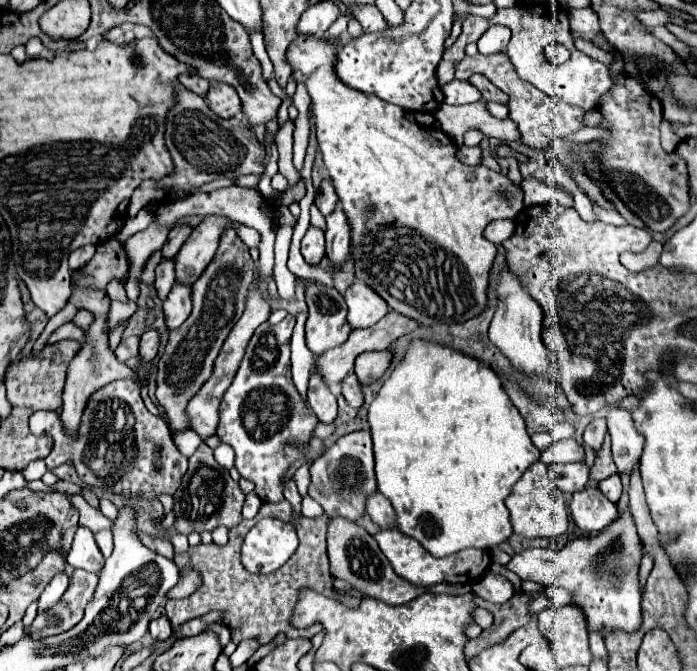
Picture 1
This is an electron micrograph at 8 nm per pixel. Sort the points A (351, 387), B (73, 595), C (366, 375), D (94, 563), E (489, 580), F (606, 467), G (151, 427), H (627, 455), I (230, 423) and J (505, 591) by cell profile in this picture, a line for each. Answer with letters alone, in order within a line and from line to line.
A
B
C
D
E J
F
G
H
I

